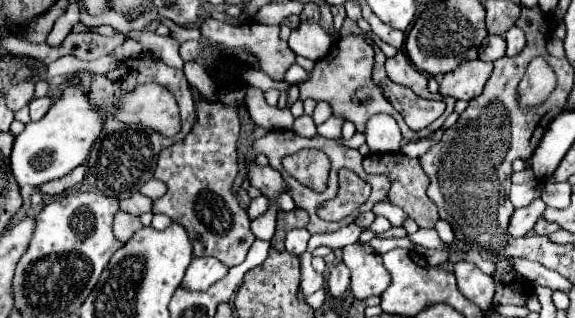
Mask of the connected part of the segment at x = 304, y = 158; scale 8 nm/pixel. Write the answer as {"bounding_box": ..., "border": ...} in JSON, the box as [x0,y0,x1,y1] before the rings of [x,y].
{"bounding_box":[282,149,331,193],"border":[[[303,149],[295,155],[289,155],[282,160],[283,167],[297,181],[307,185],[309,189],[321,193],[327,187],[327,179],[331,169],[331,161],[323,151]]]}

